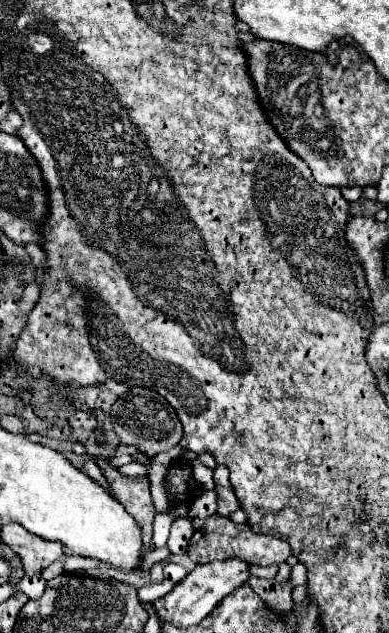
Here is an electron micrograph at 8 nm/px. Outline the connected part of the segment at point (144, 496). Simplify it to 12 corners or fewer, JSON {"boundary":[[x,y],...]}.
{"boundary":[[109,459],[97,465],[143,529],[143,553],[153,547],[157,509],[147,477],[125,477]]}

